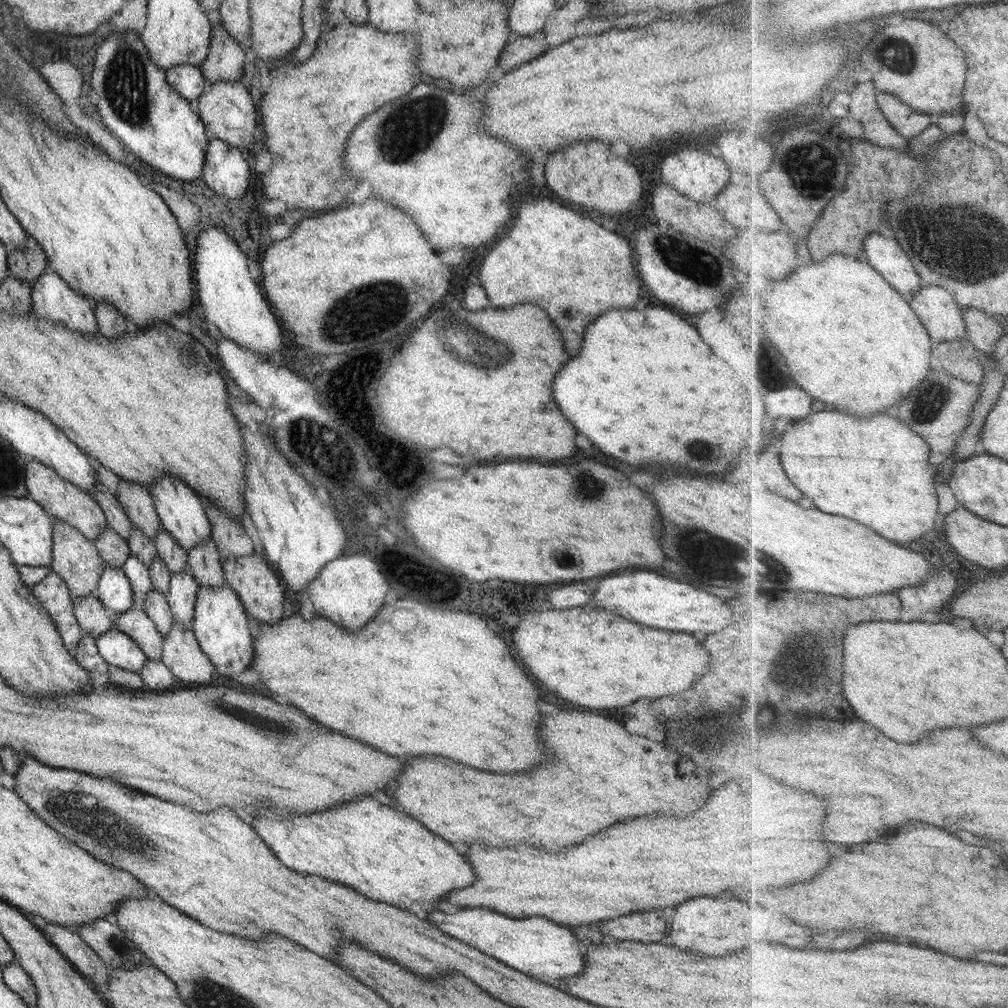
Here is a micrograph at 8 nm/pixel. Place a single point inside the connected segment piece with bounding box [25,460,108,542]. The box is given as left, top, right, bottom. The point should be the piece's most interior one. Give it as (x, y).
(59, 498)

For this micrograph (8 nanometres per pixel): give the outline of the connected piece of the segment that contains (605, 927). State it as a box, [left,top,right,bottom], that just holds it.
[599,912,668,942]

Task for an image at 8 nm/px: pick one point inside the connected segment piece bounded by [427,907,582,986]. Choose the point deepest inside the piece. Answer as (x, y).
(539, 948)

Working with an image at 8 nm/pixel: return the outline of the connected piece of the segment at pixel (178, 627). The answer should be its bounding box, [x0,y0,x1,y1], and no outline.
[162,621,215,684]

